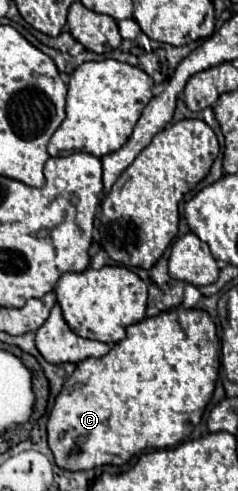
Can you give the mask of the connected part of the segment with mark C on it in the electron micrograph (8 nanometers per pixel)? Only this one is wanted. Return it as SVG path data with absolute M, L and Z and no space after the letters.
M177 306L127 328L127 336L103 358L87 358L65 380L49 414L47 434L55 464L65 470L89 470L95 466L127 464L135 454L155 448L171 448L187 438L199 424L213 396L219 376L219 338L213 318L205 310Z

